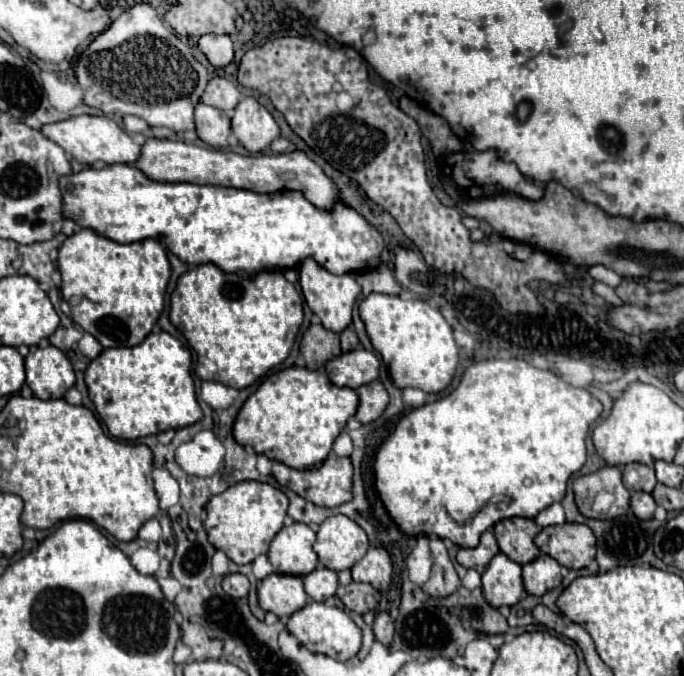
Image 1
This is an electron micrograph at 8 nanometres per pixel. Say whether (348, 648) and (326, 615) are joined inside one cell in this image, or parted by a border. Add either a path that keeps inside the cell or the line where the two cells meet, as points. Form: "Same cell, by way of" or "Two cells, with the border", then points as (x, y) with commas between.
Same cell, by way of (352, 643)

